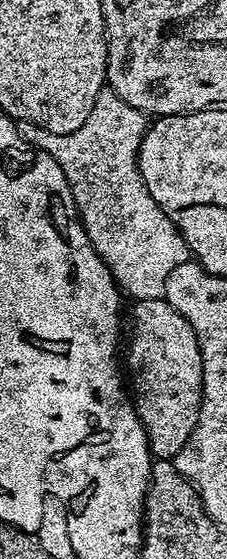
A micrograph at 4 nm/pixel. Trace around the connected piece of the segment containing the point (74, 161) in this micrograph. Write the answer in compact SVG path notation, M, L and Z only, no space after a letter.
M103 87L84 127L68 135L56 135L27 121L17 122L17 127L22 138L60 163L84 231L98 256L110 266L119 290L140 301L165 298L168 275L180 263L191 260L192 254L172 219L148 195L138 170L138 148L148 128L147 114Z

